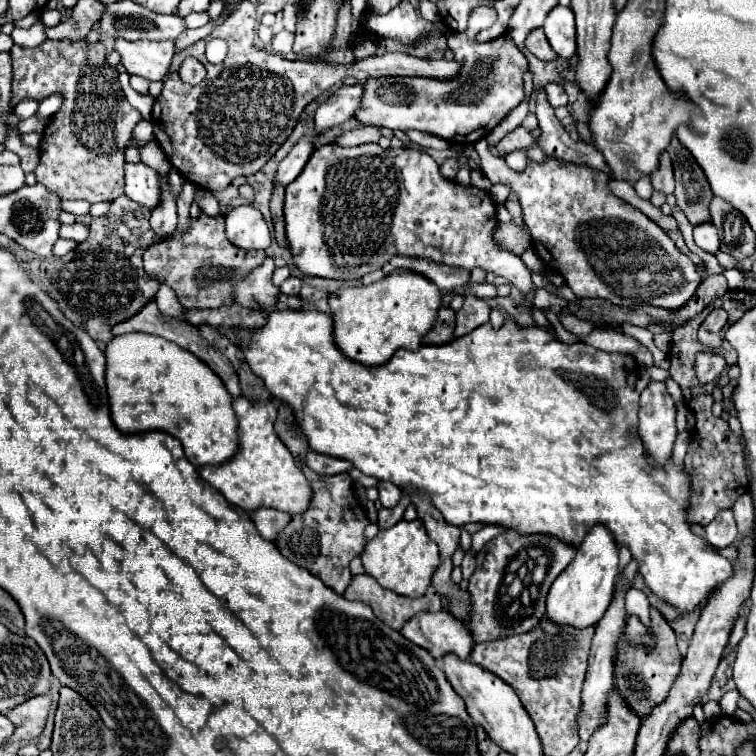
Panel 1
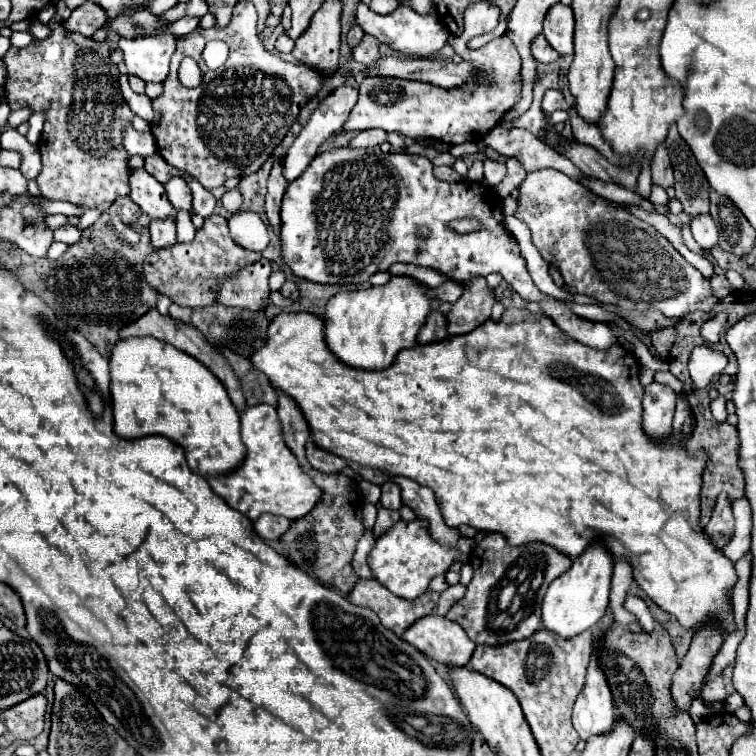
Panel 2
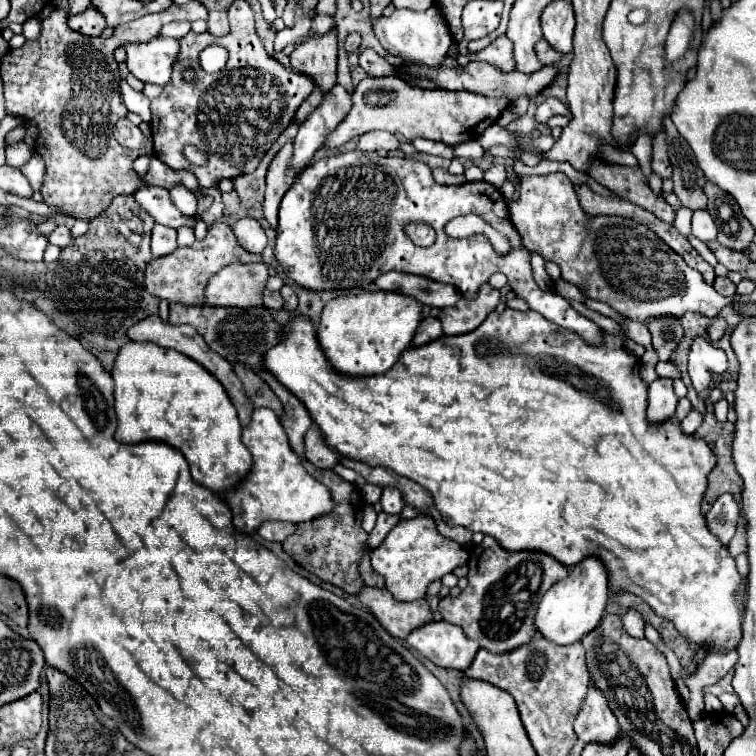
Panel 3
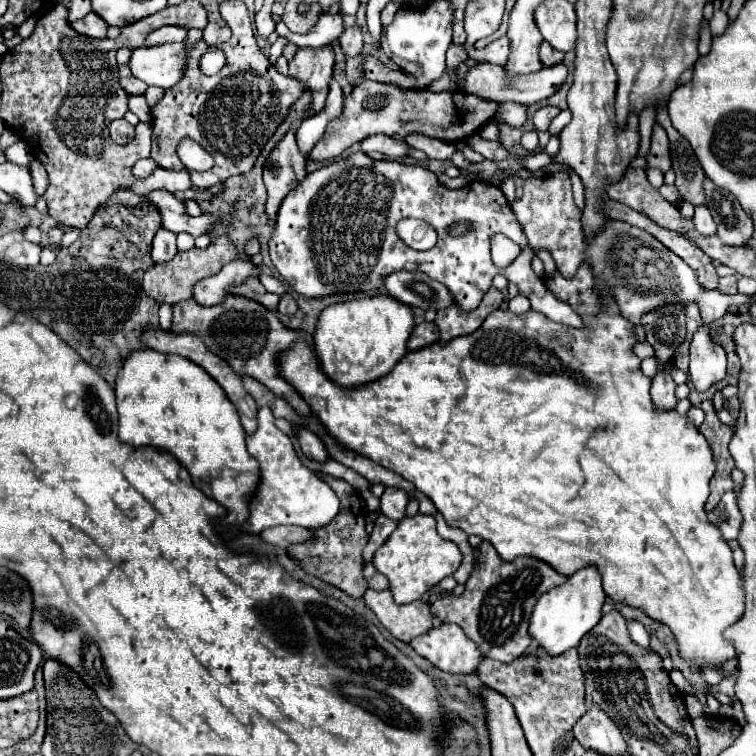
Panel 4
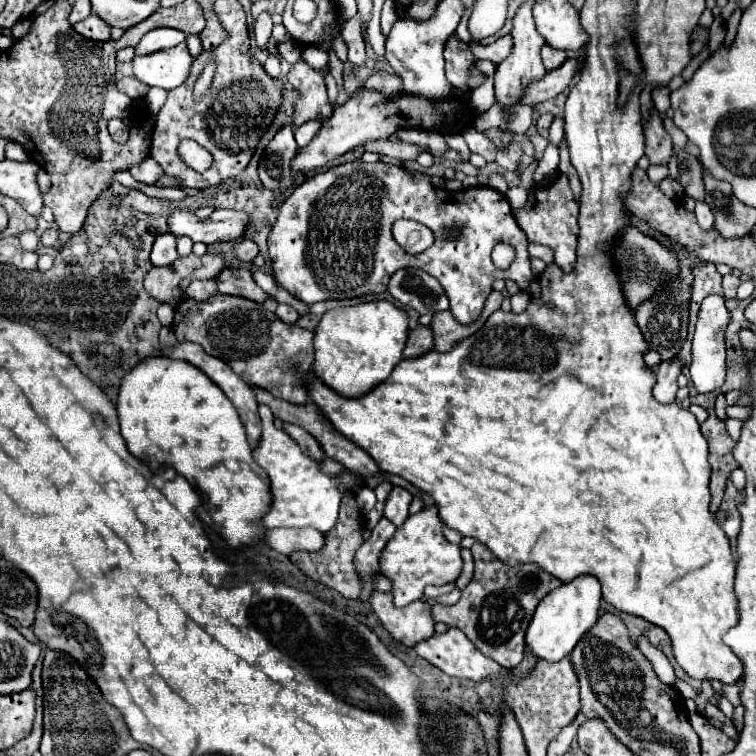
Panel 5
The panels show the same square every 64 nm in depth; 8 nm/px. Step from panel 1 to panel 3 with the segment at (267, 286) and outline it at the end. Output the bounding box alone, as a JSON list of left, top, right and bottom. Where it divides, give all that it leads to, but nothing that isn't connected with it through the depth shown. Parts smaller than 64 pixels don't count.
[206,264,268,306]

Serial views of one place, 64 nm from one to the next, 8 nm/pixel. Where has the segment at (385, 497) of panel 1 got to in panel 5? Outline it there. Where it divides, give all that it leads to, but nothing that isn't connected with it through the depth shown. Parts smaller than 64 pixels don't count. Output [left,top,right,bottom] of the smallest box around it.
[384,486,412,526]

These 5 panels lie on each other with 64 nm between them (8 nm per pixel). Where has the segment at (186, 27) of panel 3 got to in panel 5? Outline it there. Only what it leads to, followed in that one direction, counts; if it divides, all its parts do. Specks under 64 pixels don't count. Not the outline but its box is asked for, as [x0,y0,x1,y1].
[136,28,186,54]

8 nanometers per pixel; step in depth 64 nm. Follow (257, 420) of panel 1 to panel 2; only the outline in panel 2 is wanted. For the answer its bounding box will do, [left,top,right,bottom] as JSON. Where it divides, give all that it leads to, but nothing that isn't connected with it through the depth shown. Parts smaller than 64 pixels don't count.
[208,406,320,520]

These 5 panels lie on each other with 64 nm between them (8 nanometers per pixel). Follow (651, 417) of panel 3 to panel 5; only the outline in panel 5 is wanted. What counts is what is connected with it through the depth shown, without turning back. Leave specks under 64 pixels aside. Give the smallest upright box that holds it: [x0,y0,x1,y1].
[654,358,682,404]

